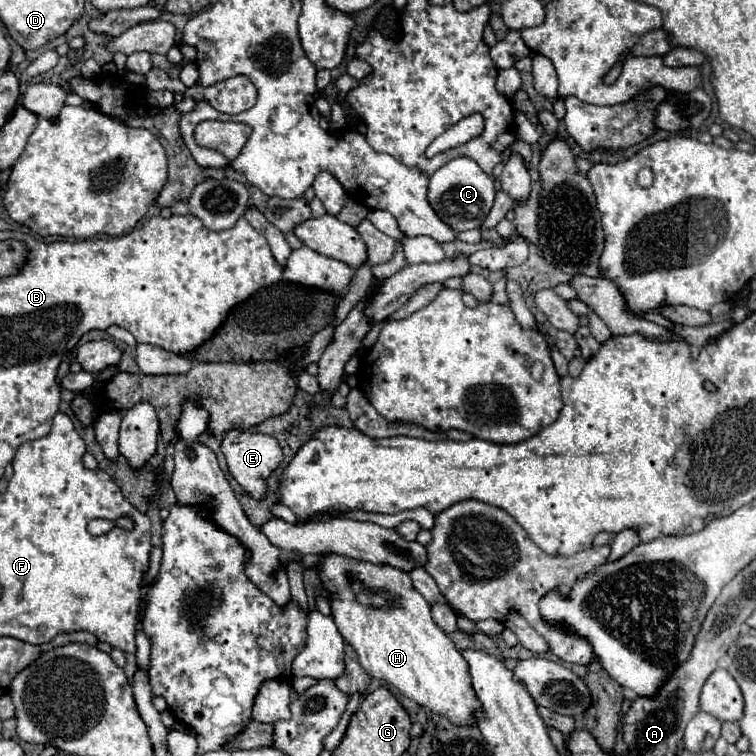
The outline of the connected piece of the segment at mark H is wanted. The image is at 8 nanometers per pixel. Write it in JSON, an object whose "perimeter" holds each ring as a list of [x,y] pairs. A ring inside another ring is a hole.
{"perimeter":[[[323,557],[319,579],[331,595],[331,617],[343,639],[357,651],[361,667],[375,679],[395,685],[405,697],[447,717],[455,725],[473,725],[473,711],[479,709],[467,663],[455,649],[453,641],[435,625],[429,603],[413,587],[407,573],[391,569],[391,565],[367,565],[367,561],[351,561],[351,557]],[[351,577],[359,577],[367,589],[387,589],[391,605],[387,609],[367,609],[355,601]]]}

